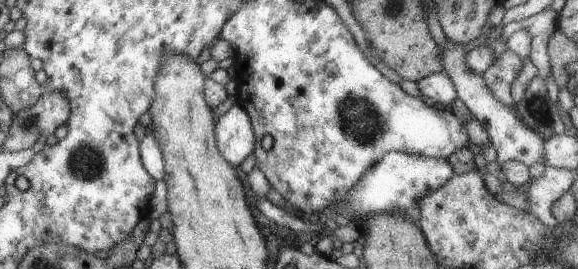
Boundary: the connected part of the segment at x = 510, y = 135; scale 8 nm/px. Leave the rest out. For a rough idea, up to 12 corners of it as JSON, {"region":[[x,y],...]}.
{"region":[[460,44],[441,49],[444,74],[485,129],[495,162],[541,163],[543,142],[514,108],[491,98]]}

